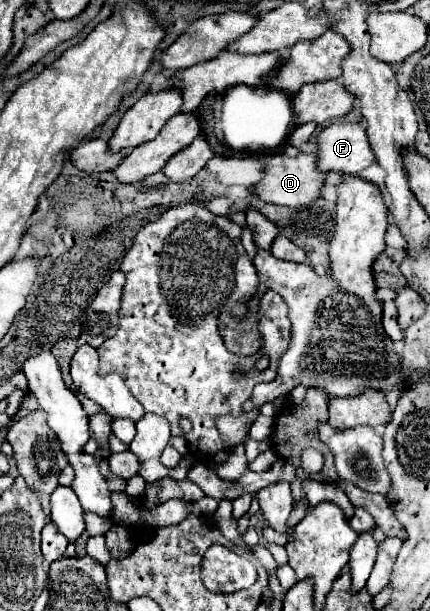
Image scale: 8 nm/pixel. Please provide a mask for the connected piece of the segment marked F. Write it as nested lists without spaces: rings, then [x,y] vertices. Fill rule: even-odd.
[[[333,123],[317,133],[317,167],[323,173],[337,171],[357,175],[371,163],[375,155],[361,123]]]

